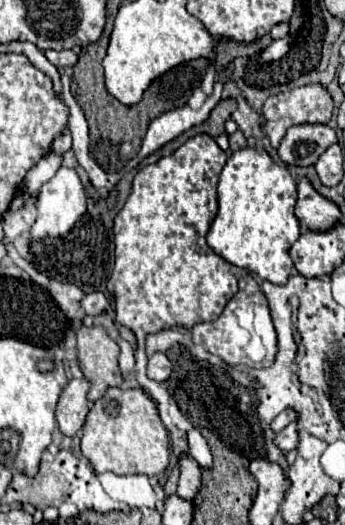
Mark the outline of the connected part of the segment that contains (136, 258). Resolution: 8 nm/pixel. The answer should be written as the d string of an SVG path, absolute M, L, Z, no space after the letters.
M197 134L179 146L171 156L139 170L131 194L115 218L115 268L107 282L115 298L115 320L127 326L137 338L136 380L155 402L160 418L169 428L173 444L189 452L185 432L175 428L168 414L170 394L147 376L145 336L173 326L191 330L199 322L219 318L225 304L235 296L243 268L233 266L207 246L207 232L215 220L217 180L227 154L209 134Z

